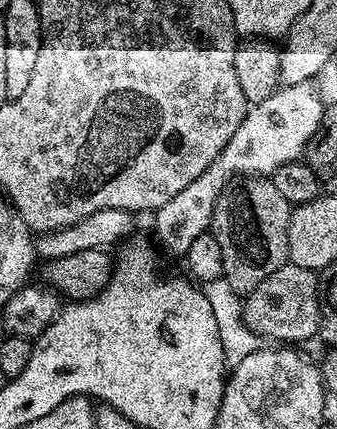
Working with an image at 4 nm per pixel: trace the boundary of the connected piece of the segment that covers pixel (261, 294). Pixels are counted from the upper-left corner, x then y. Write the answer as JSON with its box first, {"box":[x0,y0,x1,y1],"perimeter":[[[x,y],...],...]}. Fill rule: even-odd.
{"box":[242,262,320,345],"perimeter":[[[287,262],[271,273],[261,285],[248,292],[242,302],[243,323],[256,335],[265,338],[271,337],[283,345],[303,345],[306,339],[315,339],[319,333],[319,281],[320,276],[314,271],[298,267]]]}

